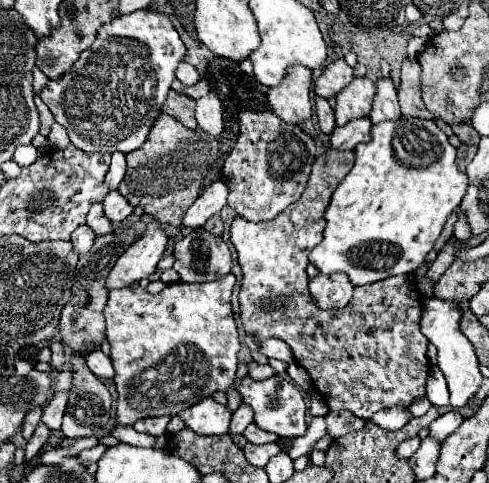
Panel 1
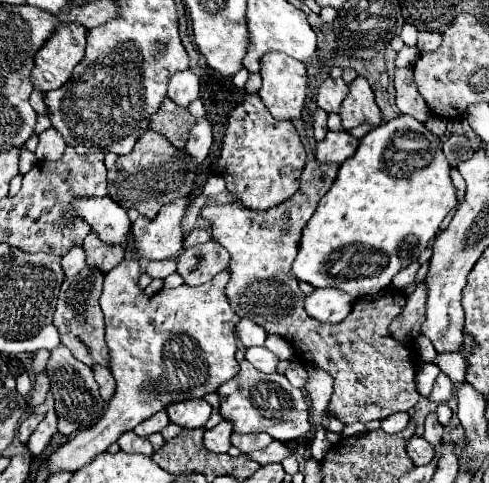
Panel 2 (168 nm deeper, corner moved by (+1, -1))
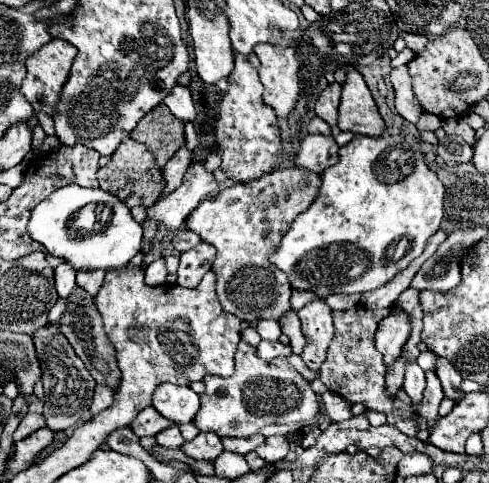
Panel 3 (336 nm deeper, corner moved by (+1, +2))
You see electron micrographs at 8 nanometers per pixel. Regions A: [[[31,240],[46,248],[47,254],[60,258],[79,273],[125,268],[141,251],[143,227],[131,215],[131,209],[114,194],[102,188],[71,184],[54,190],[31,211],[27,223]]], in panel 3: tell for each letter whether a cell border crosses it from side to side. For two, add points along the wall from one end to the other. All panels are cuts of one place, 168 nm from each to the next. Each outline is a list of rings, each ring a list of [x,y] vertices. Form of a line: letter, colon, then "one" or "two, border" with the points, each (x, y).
A: one

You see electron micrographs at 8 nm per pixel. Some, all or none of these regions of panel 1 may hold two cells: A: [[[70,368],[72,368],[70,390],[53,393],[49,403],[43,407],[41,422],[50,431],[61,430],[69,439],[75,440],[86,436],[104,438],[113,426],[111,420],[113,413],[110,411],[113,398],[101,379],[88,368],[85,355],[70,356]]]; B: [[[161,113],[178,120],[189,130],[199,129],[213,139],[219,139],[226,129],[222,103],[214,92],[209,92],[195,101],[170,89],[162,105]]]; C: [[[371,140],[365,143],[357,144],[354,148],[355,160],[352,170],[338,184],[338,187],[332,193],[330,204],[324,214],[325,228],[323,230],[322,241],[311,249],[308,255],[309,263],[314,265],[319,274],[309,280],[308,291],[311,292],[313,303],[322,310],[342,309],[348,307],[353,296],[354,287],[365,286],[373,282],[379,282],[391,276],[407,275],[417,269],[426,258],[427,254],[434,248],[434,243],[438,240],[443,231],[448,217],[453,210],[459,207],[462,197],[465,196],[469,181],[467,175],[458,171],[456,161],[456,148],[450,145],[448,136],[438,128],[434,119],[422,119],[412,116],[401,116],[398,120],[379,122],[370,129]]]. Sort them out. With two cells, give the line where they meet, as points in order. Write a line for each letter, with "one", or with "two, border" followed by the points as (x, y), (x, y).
A: two, border (67, 390), (67, 401), (60, 424), (61, 429)
B: two, border (196, 101), (194, 104), (194, 118), (197, 128)
C: two, border (320, 273), (343, 273), (355, 286)

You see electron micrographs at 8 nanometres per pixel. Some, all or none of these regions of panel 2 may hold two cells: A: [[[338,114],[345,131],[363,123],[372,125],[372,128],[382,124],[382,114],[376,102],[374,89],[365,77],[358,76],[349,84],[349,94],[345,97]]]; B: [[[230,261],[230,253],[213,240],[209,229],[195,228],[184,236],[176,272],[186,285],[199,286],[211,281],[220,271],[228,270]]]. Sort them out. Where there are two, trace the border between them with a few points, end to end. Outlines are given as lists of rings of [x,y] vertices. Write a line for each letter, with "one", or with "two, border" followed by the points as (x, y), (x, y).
A: one
B: two, border (212, 240), (197, 243), (183, 248)

